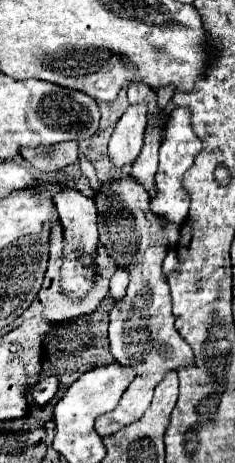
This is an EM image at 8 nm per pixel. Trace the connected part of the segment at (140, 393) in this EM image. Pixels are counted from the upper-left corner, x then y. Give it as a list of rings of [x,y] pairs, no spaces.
[[[123,178],[117,182],[105,182],[101,192],[95,196],[95,206],[99,212],[99,236],[101,244],[113,262],[129,274],[127,294],[121,302],[117,302],[109,316],[109,346],[111,354],[121,364],[131,364],[135,368],[135,380],[123,392],[119,406],[99,416],[95,422],[95,430],[99,436],[111,436],[133,424],[143,416],[149,408],[155,386],[167,376],[171,370],[179,370],[193,364],[191,346],[179,336],[175,330],[173,314],[171,314],[171,296],[167,280],[161,274],[161,262],[167,256],[167,250],[179,242],[179,226],[167,222],[159,224],[157,216],[149,210],[147,192],[131,178]]]

